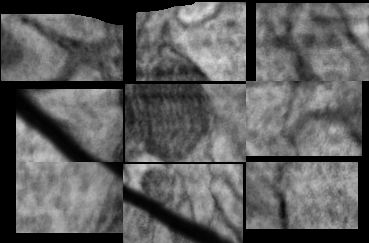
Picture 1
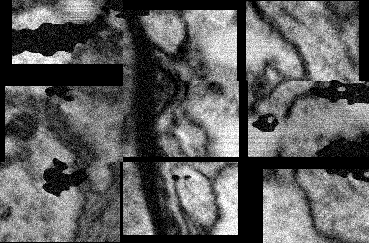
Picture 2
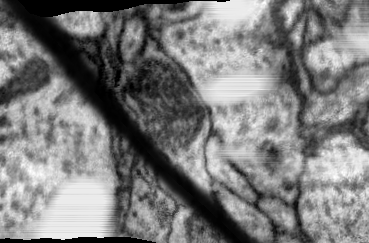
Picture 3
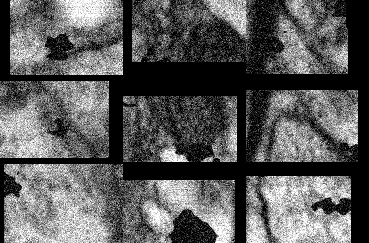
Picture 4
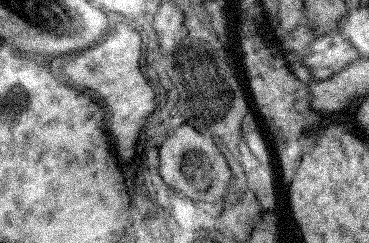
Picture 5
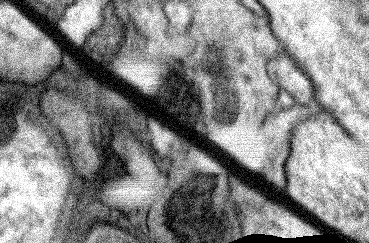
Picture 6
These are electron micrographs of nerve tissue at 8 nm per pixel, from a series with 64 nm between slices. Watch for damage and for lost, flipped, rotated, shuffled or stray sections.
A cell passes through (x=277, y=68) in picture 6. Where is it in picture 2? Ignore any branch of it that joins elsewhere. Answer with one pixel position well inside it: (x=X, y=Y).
(x=283, y=55)

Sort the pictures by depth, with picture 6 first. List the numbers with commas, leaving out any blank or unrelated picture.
6, 2, 4, 1, 3, 5

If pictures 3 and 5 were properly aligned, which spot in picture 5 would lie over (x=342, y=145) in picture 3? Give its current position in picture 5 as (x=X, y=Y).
(x=338, y=134)

